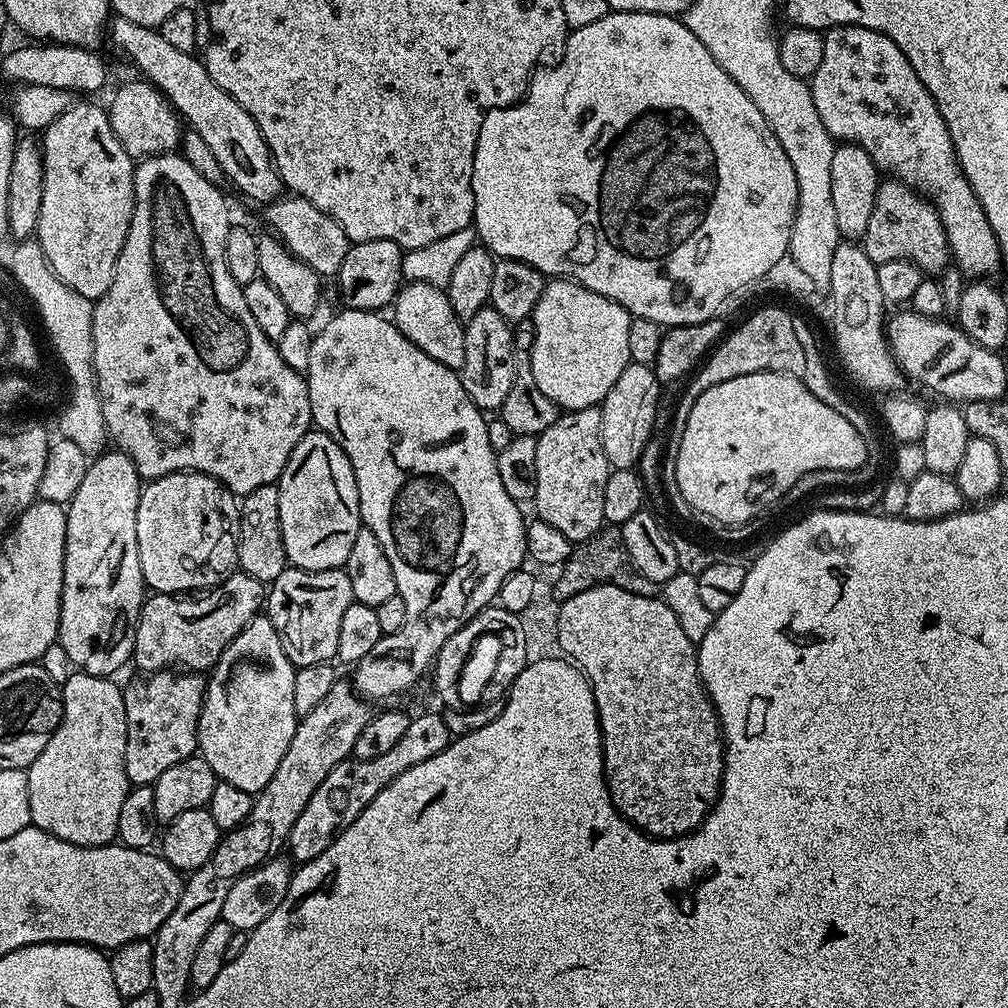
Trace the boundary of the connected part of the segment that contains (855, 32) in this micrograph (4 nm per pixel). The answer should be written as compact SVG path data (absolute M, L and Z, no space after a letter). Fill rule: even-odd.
M840 24L836 28L827 29L822 46L822 66L818 66L818 70L810 77L810 87L814 106L818 109L818 118L822 118L822 126L826 126L833 140L862 146L862 150L866 150L866 154L870 154L876 163L877 169L885 173L888 171L895 179L927 195L930 203L936 207L948 235L951 259L965 277L988 278L991 272L999 270L1002 263L1000 243L970 182L960 169L950 130L934 98L926 86L922 86L918 74L914 74L914 66L910 66L906 54L898 50L893 40L857 24Z

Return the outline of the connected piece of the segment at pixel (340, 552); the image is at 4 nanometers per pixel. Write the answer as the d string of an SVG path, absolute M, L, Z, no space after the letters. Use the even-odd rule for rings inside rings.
M310 430L304 435L302 442L294 446L290 462L284 467L284 473L280 475L278 481L278 518L282 526L282 542L286 546L291 567L317 572L344 568L347 565L350 546L354 546L354 538L358 538L362 521L354 470L350 466L350 458L346 458L337 440L322 431Z

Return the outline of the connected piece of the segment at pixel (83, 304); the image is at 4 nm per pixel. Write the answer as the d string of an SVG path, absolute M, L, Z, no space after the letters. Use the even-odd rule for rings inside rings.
M29 238L15 245L12 261L8 268L12 276L24 287L24 292L36 303L40 311L40 320L52 339L52 348L72 383L72 393L68 396L68 405L60 416L59 435L63 439L74 442L90 458L95 458L109 447L108 427L102 418L100 391L96 389L96 375L92 359L94 358L94 342L92 341L92 310L93 301L87 300L70 286L66 286L52 273L46 254L39 240Z

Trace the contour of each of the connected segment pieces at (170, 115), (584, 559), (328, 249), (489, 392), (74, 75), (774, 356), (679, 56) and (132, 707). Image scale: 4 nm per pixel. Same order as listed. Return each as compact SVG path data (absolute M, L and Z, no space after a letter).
M143 78L124 84L112 96L112 105L106 111L118 142L133 158L172 154L182 144L182 120L175 108L168 103L163 92Z
M608 526L591 536L590 539L577 543L573 547L570 558L558 569L560 577L552 584L552 596L558 602L568 600L574 594L582 594L582 590L590 590L599 584L613 584L622 590L630 590L639 596L659 597L661 585L650 582L632 564L624 545L624 534L619 527Z
M295 194L285 195L263 209L264 216L273 233L294 253L306 266L310 266L321 278L335 277L346 258L350 241L342 226L330 218L318 206L309 200L303 200Z
M486 307L478 310L474 318L464 324L466 358L465 364L458 371L466 394L481 410L498 410L506 402L506 394L514 386L516 377L516 341L514 328L509 321L498 314L498 310Z
M32 42L29 48L16 48L4 60L4 72L17 85L37 84L51 88L65 88L66 91L96 92L108 80L108 68L95 51L86 48L73 48L66 44Z
M760 308L731 332L732 329L713 347L687 381L688 389L676 408L677 421L684 421L694 402L698 402L698 398L706 390L710 390L710 386L718 386L718 382L730 382L730 378L742 378L742 374L759 372L785 372L788 376L802 376L804 356L798 334L794 334L793 313L788 313L784 308Z
M609 11L607 16L598 18L598 22L590 22L590 26L571 29L568 39L564 41L562 55L564 57L544 77L540 77L540 74L533 75L528 90L524 93L524 99L508 108L490 110L482 122L482 130L478 134L478 142L474 150L474 170L472 171L472 189L474 190L472 219L479 243L487 248L493 256L501 260L521 260L523 264L528 264L534 270L538 270L545 278L574 280L577 284L586 286L598 294L618 302L633 318L637 316L650 318L650 322L661 326L697 324L703 320L713 319L716 316L716 307L722 302L722 298L743 293L742 290L747 284L755 285L779 259L788 256L788 243L794 226L796 203L798 202L798 178L794 178L794 166L790 166L790 158L786 158L786 150L782 150L782 142L778 142L778 138L774 134L774 130L770 130L766 118L762 118L762 110L758 110L758 106L754 106L754 102L750 102L750 98L746 98L746 94L740 89L738 82L734 82L734 78L730 78L730 74L726 74L726 70L722 70L722 66L718 66L718 62L714 62L714 58L710 58L710 50L706 50L706 46L702 46L702 42L698 42L698 38L694 38L694 34L690 34L683 19L675 16L663 16L657 12Z
M165 670L145 675L144 680L136 680L129 688L123 689L124 705L126 706L126 774L132 786L151 786L157 778L166 774L170 766L188 759L198 748L200 730L200 711L204 706L206 680L200 674L181 674L176 670Z

